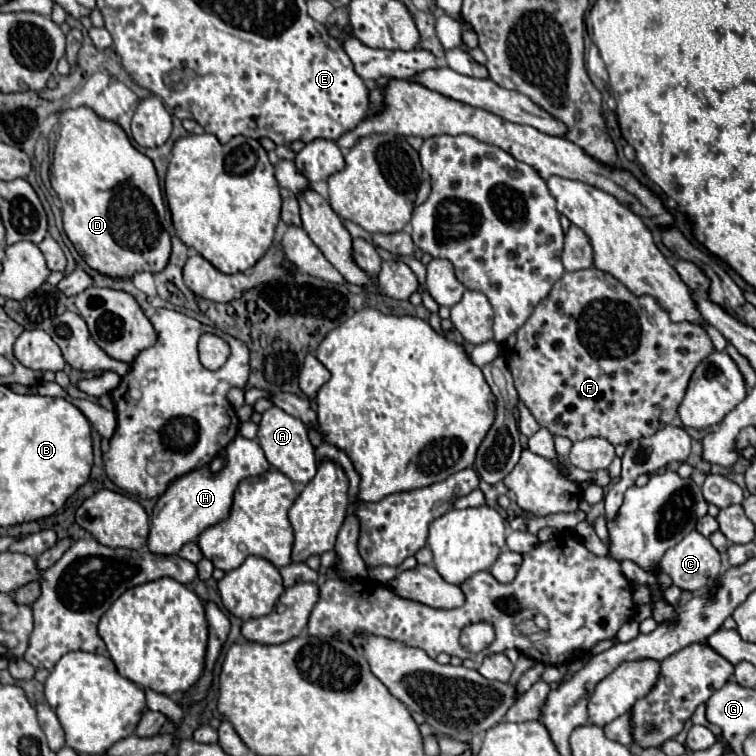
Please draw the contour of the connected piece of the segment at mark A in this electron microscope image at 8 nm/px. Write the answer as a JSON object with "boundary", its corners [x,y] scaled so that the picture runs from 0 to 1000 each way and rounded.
{"boundary":[[[360,537],[357,542],[352,542],[347,548],[344,556],[344,569],[341,569],[341,585],[352,601],[352,608],[368,619],[370,624],[376,624],[386,638],[397,638],[397,640],[407,640],[415,627],[418,627],[418,603],[415,603],[415,590],[407,582],[407,566],[402,558],[397,558],[394,553],[378,548],[373,540]]]}

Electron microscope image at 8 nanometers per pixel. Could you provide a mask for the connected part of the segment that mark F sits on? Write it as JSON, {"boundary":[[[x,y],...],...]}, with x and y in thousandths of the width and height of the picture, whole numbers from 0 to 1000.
{"boundary":[[[778,354],[778,357],[762,357],[762,360],[749,360],[733,378],[733,384],[712,402],[712,407],[704,413],[704,418],[693,426],[693,431],[683,439],[685,450],[680,463],[672,471],[672,487],[680,497],[683,516],[688,521],[688,529],[693,537],[701,542],[701,548],[709,553],[709,558],[720,566],[725,566],[735,577],[749,577],[757,585],[780,579],[780,577],[794,577],[807,582],[812,590],[836,585],[852,577],[862,577],[868,569],[876,569],[878,563],[889,561],[892,553],[897,550],[894,542],[905,526],[905,516],[910,513],[910,500],[915,497],[915,489],[937,471],[942,468],[944,458],[929,431],[921,431],[915,426],[889,426],[886,415],[870,402],[868,394],[862,392],[839,392],[823,373],[817,373],[812,365],[791,357],[791,354]]]}

